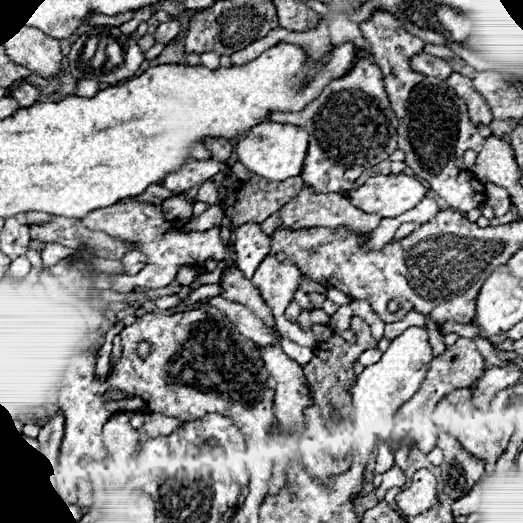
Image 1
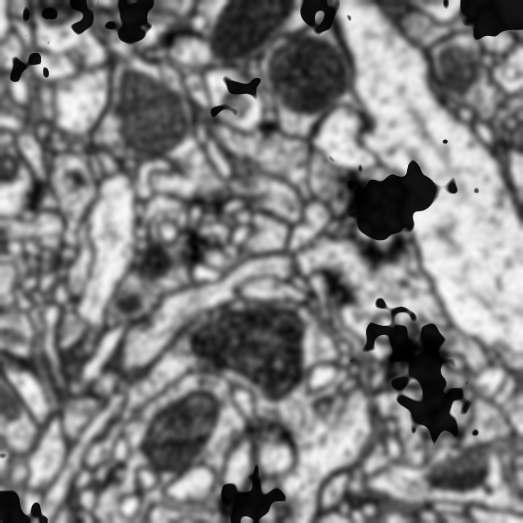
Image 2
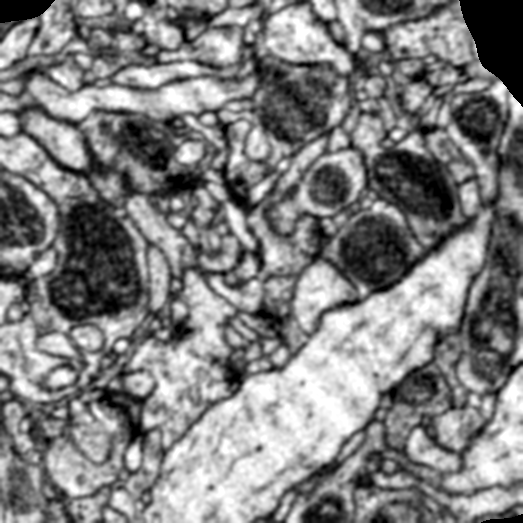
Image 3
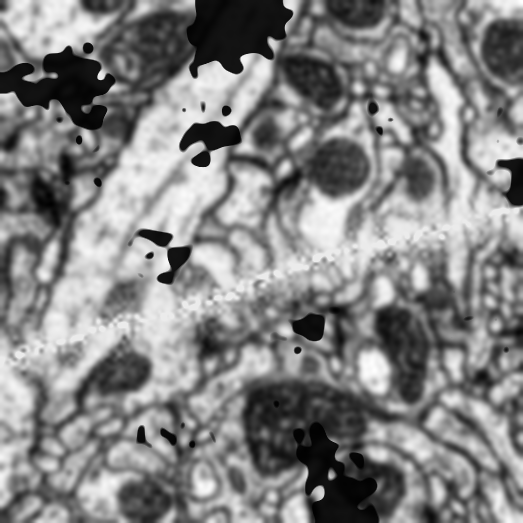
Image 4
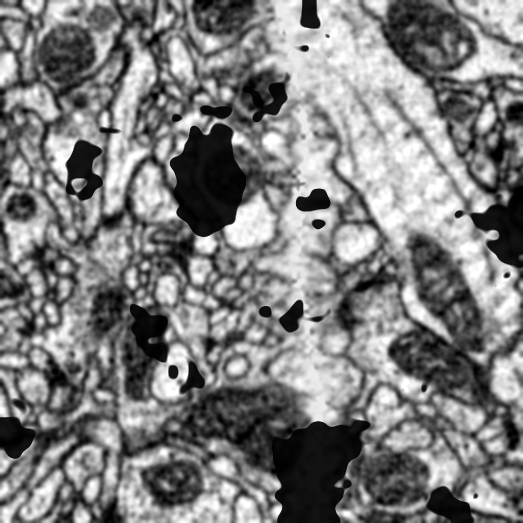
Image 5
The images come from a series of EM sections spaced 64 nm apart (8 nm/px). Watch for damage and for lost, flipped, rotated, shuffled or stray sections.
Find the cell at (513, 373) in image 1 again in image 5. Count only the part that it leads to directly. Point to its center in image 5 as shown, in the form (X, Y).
(20, 173)

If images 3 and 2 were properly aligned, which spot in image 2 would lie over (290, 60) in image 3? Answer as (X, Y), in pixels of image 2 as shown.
(102, 111)

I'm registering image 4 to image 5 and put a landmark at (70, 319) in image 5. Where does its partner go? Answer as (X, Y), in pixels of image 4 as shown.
(477, 320)

